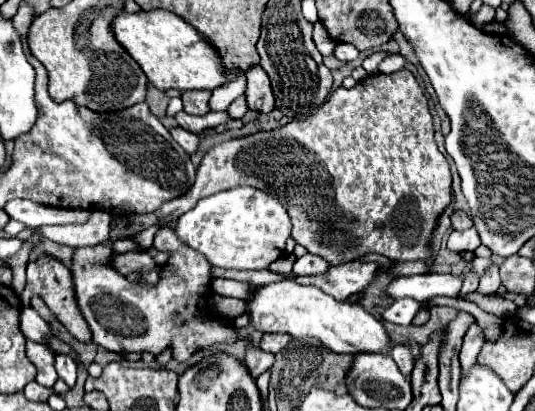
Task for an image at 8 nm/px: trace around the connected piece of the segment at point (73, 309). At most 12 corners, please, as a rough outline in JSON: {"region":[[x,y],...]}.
{"region":[[55,258],[27,264],[21,304],[41,296],[79,340],[93,342],[73,296],[71,272]]}

